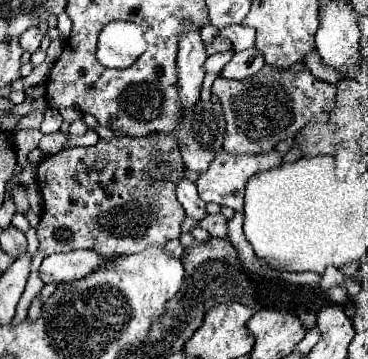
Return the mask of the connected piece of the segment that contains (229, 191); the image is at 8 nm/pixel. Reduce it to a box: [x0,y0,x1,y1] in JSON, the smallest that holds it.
[196,150,282,212]

